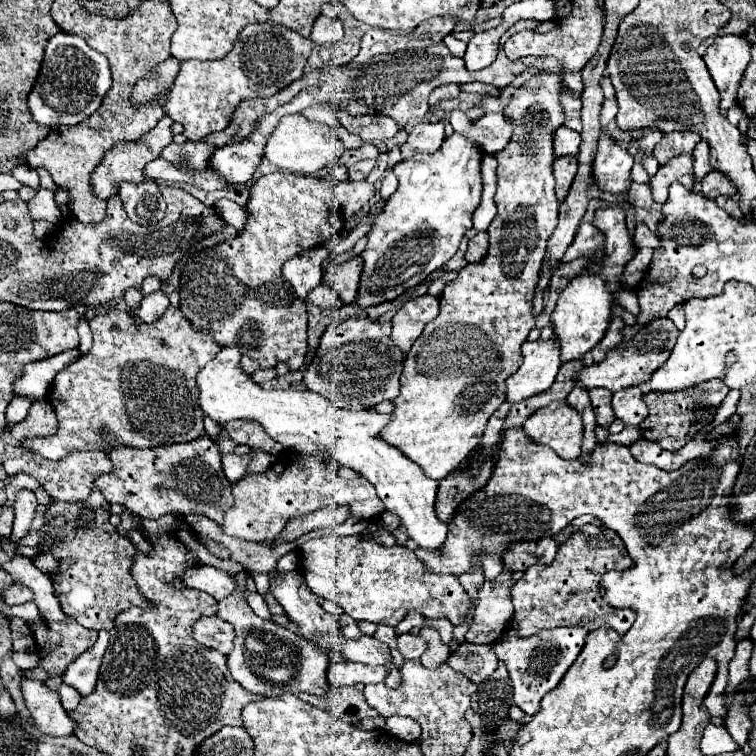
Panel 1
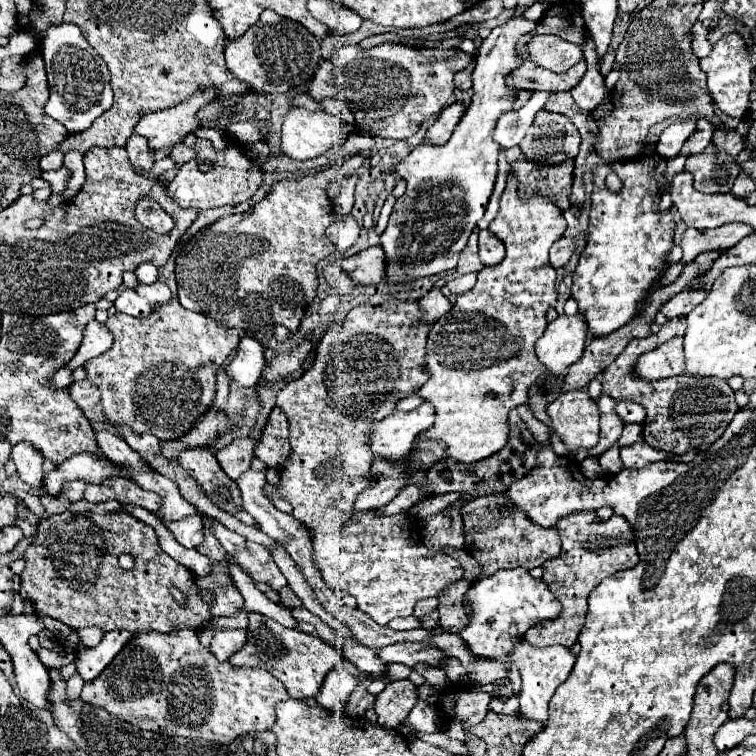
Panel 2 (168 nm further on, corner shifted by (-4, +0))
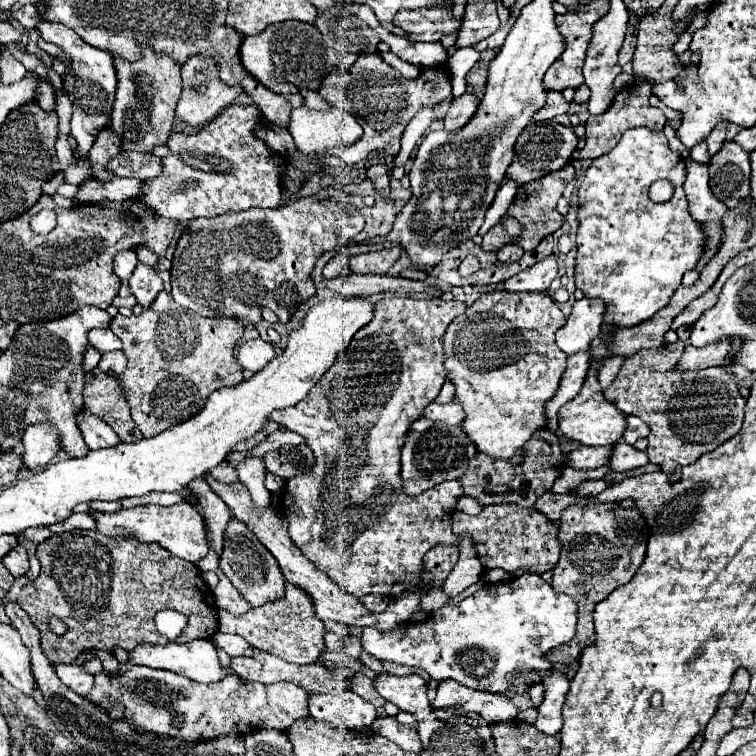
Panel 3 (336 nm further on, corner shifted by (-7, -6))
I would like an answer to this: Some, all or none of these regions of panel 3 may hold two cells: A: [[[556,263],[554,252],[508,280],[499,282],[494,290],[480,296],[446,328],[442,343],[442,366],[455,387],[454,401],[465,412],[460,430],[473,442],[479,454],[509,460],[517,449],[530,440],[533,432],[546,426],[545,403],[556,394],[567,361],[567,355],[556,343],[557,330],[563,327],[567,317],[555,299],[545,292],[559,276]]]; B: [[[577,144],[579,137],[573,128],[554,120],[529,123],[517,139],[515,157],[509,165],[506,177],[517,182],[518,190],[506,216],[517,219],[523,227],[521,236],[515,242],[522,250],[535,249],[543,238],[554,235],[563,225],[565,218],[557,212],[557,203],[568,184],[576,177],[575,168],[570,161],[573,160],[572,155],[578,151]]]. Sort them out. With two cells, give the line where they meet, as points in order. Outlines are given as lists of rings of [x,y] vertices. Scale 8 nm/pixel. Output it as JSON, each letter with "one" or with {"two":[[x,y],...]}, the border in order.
{"A":{"two":[[505,281],[504,286],[508,290],[544,291]]},"B":{"two":[[569,164],[561,169],[556,169],[518,185]]}}

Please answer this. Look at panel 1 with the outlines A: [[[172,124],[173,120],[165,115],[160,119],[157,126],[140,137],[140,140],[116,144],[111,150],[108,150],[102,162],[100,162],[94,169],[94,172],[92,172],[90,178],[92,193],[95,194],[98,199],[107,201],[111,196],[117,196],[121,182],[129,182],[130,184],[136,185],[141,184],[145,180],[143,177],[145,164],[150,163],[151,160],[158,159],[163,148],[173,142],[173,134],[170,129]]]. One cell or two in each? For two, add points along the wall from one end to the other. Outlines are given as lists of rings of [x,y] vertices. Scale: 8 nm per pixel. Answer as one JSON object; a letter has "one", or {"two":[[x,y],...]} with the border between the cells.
{"A":"one"}

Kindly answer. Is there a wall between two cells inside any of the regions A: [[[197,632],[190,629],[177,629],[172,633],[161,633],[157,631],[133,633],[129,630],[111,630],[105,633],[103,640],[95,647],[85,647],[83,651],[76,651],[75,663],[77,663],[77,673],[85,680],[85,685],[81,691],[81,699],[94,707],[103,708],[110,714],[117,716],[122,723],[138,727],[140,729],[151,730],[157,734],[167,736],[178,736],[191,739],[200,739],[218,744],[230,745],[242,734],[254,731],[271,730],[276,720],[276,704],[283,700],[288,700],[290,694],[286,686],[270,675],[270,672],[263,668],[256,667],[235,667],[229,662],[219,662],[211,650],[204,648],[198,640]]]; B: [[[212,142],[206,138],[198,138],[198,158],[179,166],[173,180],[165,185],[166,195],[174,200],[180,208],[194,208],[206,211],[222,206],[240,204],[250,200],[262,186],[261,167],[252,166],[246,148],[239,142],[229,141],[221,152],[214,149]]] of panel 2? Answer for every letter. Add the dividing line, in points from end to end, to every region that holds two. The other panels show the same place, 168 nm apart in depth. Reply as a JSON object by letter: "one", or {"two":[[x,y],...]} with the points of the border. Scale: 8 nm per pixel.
{"A":{"two":[[135,633],[100,674],[85,683]]},"B":"one"}

